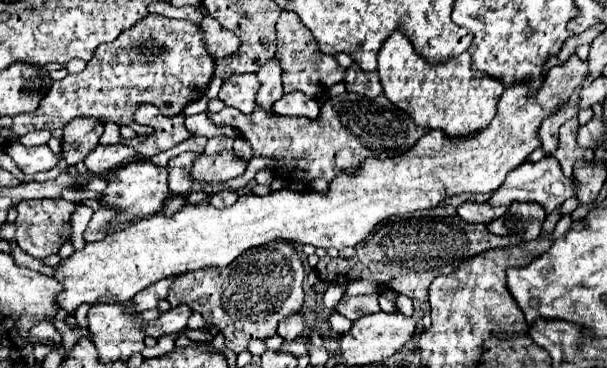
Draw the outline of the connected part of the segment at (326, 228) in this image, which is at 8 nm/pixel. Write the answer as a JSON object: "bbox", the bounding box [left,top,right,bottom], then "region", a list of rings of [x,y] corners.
{"bbox":[55,54,589,312],"region":[[[571,54],[571,58],[549,70],[549,76],[543,80],[541,90],[535,96],[529,96],[529,92],[523,86],[507,88],[499,100],[499,112],[493,118],[493,122],[481,130],[477,136],[469,136],[469,140],[445,140],[443,132],[429,132],[417,140],[413,148],[409,148],[401,156],[393,156],[387,160],[379,158],[365,158],[353,174],[341,172],[333,178],[333,182],[327,186],[327,190],[315,192],[293,192],[289,188],[271,192],[267,196],[255,196],[255,194],[241,194],[237,202],[231,208],[215,208],[207,202],[203,204],[187,204],[173,216],[165,216],[161,212],[145,218],[135,220],[129,228],[111,232],[99,242],[89,242],[81,252],[75,252],[71,258],[63,260],[57,266],[55,278],[65,286],[61,292],[61,308],[67,312],[75,312],[79,304],[97,304],[97,302],[127,302],[137,292],[147,288],[153,282],[159,282],[163,278],[179,276],[185,272],[193,272],[199,268],[225,268],[229,266],[237,256],[243,252],[265,246],[269,242],[285,240],[291,244],[311,244],[315,248],[347,248],[357,246],[367,238],[367,234],[385,218],[414,216],[415,210],[429,210],[439,206],[441,200],[455,196],[455,194],[477,194],[477,192],[495,192],[507,178],[507,172],[515,170],[519,164],[525,162],[525,158],[539,148],[537,140],[537,128],[541,122],[559,110],[561,102],[571,96],[575,88],[581,86],[581,82],[589,76],[587,62],[579,60],[577,54]]]}

